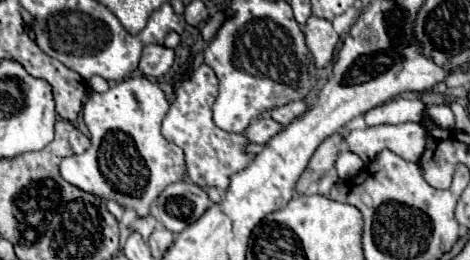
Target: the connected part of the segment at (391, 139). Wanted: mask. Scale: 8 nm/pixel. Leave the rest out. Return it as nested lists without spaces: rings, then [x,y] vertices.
[[[400,123],[400,125],[374,125],[366,129],[352,129],[344,135],[348,151],[356,153],[364,165],[382,151],[390,149],[406,161],[418,161],[424,145],[426,133],[422,123]]]

